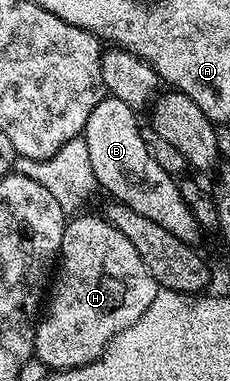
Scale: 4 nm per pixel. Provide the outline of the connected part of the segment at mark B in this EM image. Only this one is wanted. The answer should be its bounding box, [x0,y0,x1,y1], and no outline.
[82,96,202,245]

